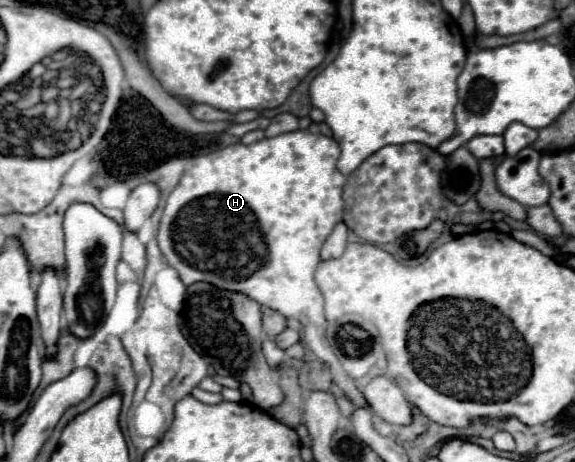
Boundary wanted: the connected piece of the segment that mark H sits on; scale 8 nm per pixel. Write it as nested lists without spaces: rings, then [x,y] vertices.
[[[302,129],[252,145],[236,143],[222,151],[192,155],[178,187],[166,201],[158,229],[160,251],[168,265],[180,273],[184,285],[206,281],[228,291],[244,291],[262,307],[298,319],[304,325],[304,343],[332,369],[332,373],[338,371],[340,363],[326,339],[324,299],[314,283],[314,271],[320,263],[322,243],[332,233],[334,225],[342,221],[342,187],[346,177],[336,169],[338,155],[340,151],[334,139]]]

